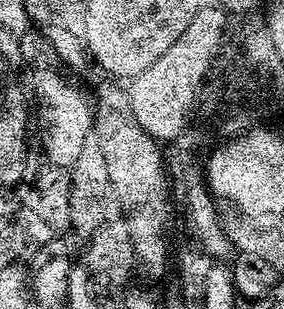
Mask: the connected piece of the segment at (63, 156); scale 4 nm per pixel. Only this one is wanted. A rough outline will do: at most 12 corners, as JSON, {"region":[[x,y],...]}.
{"region":[[41,32],[19,37],[35,124],[55,168],[72,169],[93,125],[90,93]]}

